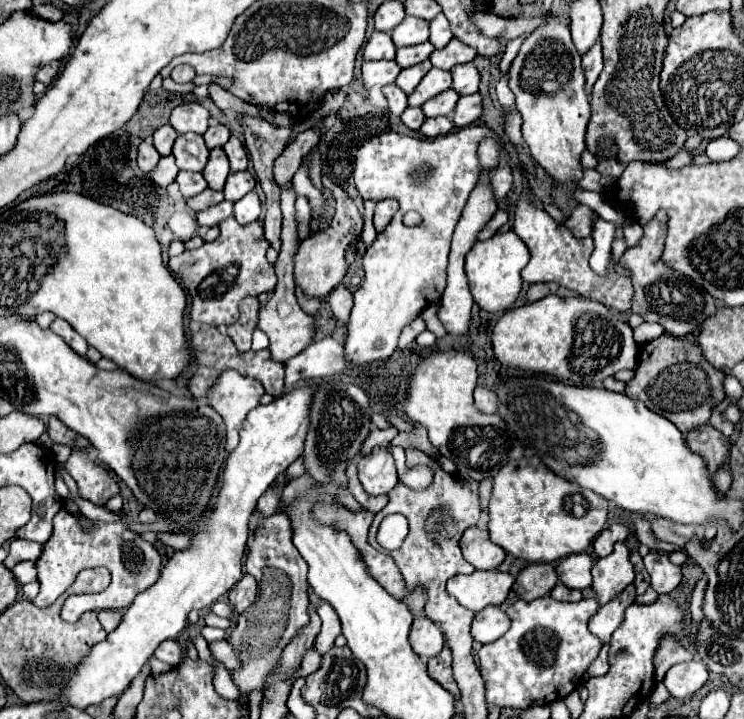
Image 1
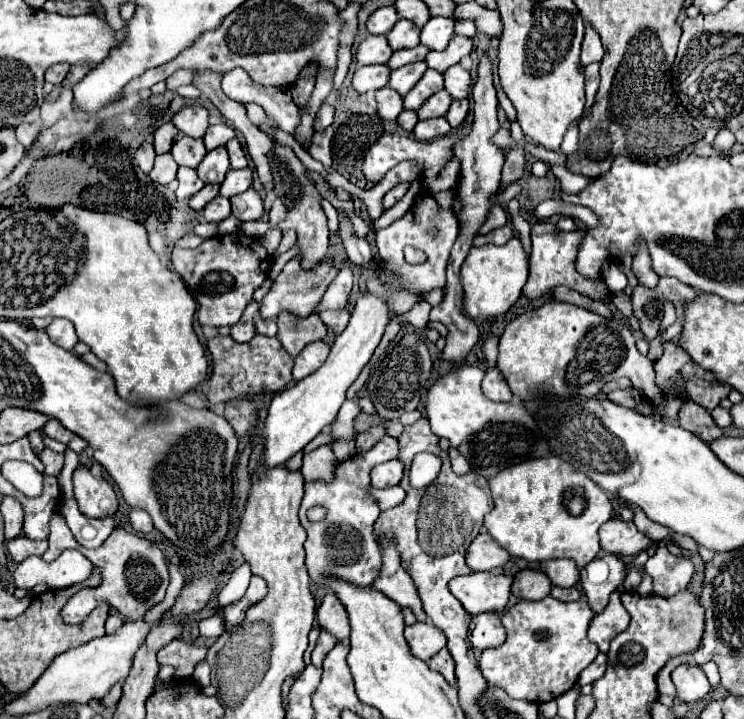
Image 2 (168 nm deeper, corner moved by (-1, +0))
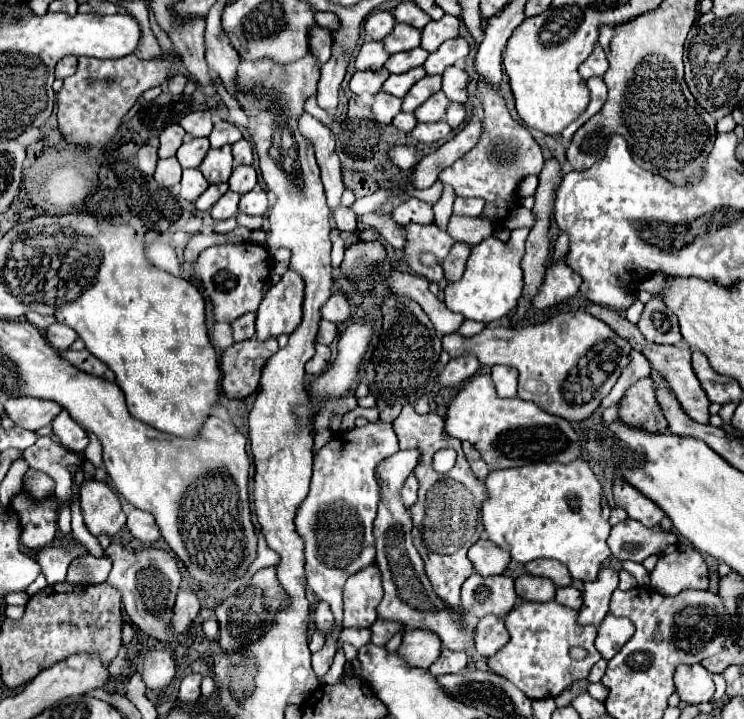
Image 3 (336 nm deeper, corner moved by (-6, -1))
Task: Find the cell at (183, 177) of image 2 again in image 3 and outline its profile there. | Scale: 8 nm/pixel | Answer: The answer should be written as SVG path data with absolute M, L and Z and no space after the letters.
M198 168L183 169L180 184L182 184L180 196L188 202L196 202L196 198L210 186L208 180L202 176L202 172Z

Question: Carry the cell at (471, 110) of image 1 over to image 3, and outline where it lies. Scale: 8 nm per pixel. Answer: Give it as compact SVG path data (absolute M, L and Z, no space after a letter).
M448 104L446 108L446 122L456 128L464 122L464 116L466 116L466 110L464 110L464 104Z

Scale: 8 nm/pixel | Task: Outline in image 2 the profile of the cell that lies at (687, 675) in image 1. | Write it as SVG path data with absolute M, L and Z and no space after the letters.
M679 665L679 667L675 667L673 673L671 673L671 679L675 683L677 697L685 703L693 703L693 701L703 699L711 689L705 673L697 665Z

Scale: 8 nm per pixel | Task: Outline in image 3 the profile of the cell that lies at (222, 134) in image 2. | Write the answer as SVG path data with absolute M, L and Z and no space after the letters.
M216 122L214 130L212 130L212 134L208 138L210 138L212 148L222 148L224 144L238 142L242 138L242 132L240 132L240 128L236 128L230 122Z

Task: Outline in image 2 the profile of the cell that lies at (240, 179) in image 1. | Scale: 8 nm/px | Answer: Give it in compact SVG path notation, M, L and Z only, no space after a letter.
M249 167L245 169L231 169L225 177L225 181L221 183L221 195L223 197L233 197L233 195L239 195L243 191L247 191L251 187L251 179L253 179L253 173Z

